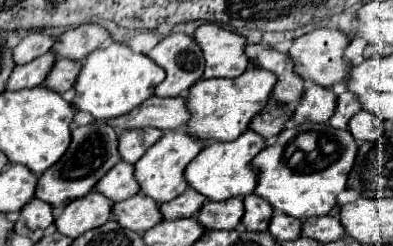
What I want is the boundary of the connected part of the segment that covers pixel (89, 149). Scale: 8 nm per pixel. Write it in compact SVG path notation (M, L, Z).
M100 121L78 127L72 131L72 143L66 149L64 157L58 163L54 163L50 169L46 169L46 173L42 173L42 177L38 179L34 197L46 201L54 209L62 209L70 201L88 195L94 189L96 181L104 177L118 161L120 161L118 135L114 129L110 129L106 123L100 123Z

